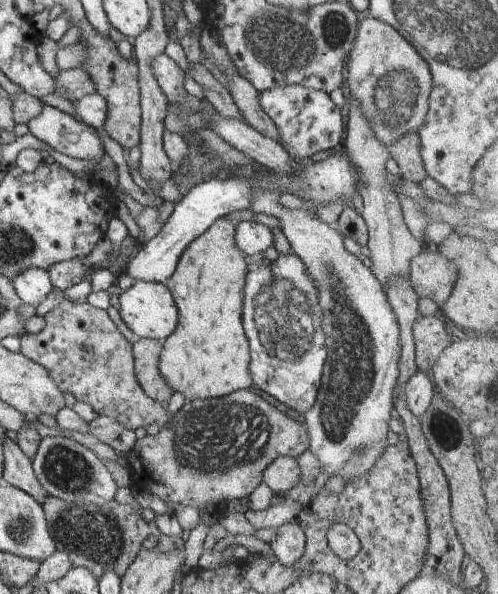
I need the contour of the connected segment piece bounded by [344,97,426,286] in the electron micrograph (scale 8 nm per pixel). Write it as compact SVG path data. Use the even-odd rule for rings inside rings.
M353 97L348 116L344 146L348 151L347 157L359 172L363 184L361 197L364 206L361 215L369 230L367 246L370 249L369 258L372 260L370 270L384 286L392 275L408 276L411 260L422 252L426 244L415 239L404 223L402 208L393 190L395 181L386 171L386 162L391 157L389 148L375 135L375 130Z

